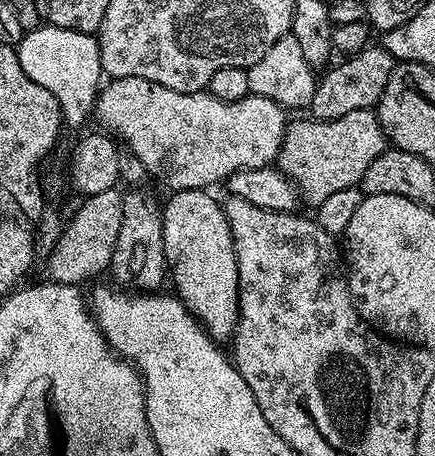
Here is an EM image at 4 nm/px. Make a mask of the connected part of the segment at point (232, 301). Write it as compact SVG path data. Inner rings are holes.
M205 190L175 191L169 197L171 199L161 208L162 240L168 275L172 283L174 279L173 290L215 341L229 340L238 324L238 262L223 204L217 203Z

